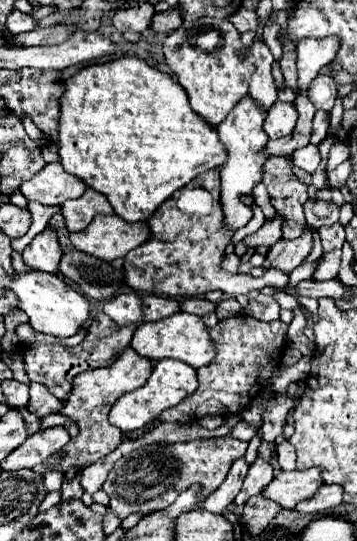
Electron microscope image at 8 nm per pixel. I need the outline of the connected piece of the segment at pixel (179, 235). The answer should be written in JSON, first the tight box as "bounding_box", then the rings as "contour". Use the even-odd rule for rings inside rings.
{"bounding_box":[123,167,289,299],"contour":[[[215,167],[215,169],[209,169],[197,175],[187,185],[187,187],[195,188],[183,188],[180,191],[177,207],[175,207],[175,201],[167,201],[151,215],[151,219],[147,221],[151,229],[151,239],[145,245],[127,253],[125,263],[123,263],[125,283],[131,289],[141,291],[141,293],[145,291],[145,293],[155,293],[155,295],[185,299],[185,297],[203,297],[203,293],[213,291],[213,289],[219,289],[229,297],[237,297],[253,289],[261,291],[269,285],[276,288],[288,285],[289,275],[275,268],[266,270],[264,275],[257,279],[235,277],[219,269],[225,247],[234,234],[225,227],[225,215],[223,215],[221,201],[219,201],[219,195],[221,195],[221,175],[219,175],[221,171],[219,169],[221,167]],[[207,229],[221,229],[221,231],[207,231]]]}

